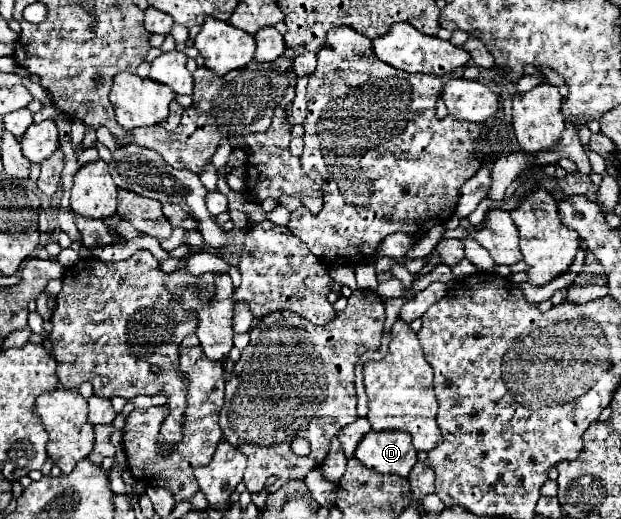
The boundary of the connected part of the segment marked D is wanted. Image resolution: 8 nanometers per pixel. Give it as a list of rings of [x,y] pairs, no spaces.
[[[372,430],[358,444],[356,458],[366,464],[366,468],[374,468],[380,474],[396,474],[406,478],[416,464],[416,448],[406,432]]]

